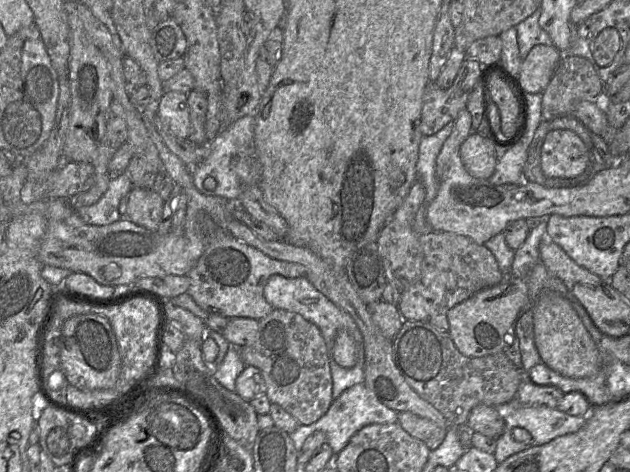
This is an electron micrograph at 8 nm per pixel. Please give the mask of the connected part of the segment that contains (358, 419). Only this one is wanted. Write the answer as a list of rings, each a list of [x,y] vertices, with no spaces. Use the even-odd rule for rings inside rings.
[[[362,383],[353,385],[334,399],[326,413],[316,422],[309,425],[299,424],[297,429],[289,435],[300,454],[305,440],[314,432],[322,431],[326,434],[326,443],[336,455],[345,448],[351,437],[363,427],[371,424],[396,423],[397,420],[398,412],[381,403]]]

